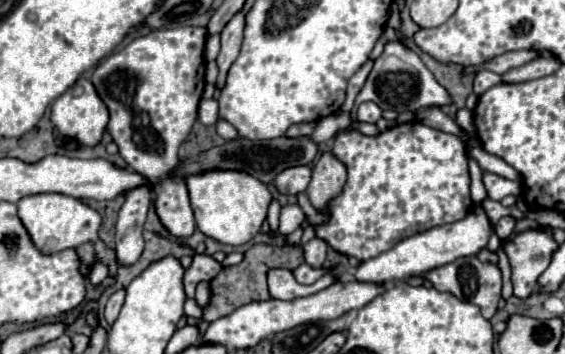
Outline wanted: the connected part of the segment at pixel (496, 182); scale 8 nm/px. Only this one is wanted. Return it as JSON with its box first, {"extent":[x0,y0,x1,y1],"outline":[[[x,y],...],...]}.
{"extent":[483,173,521,201],"outline":[[[483,173],[483,183],[489,193],[489,199],[501,201],[507,195],[521,195],[521,183],[509,181],[505,177],[497,177],[495,173]]]}

